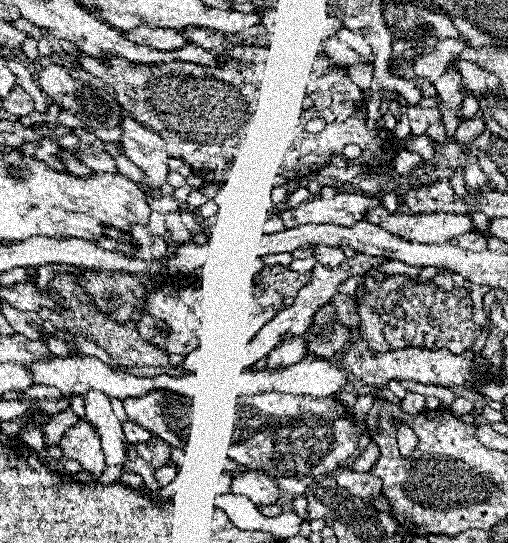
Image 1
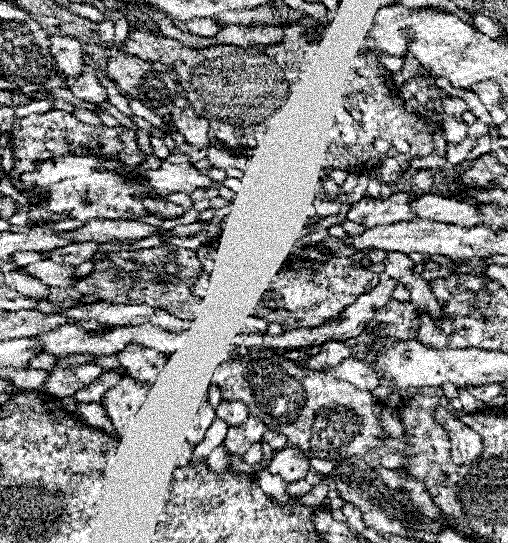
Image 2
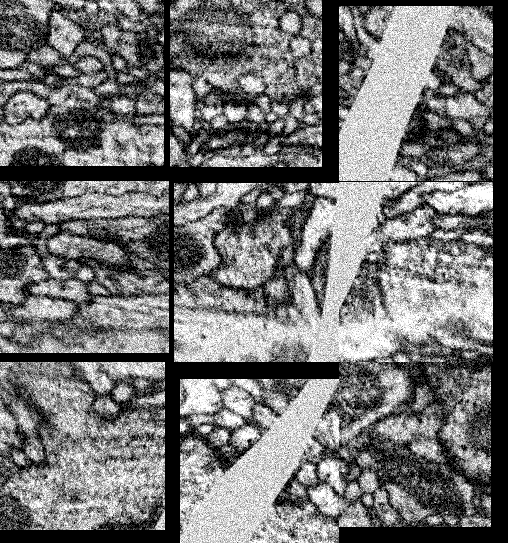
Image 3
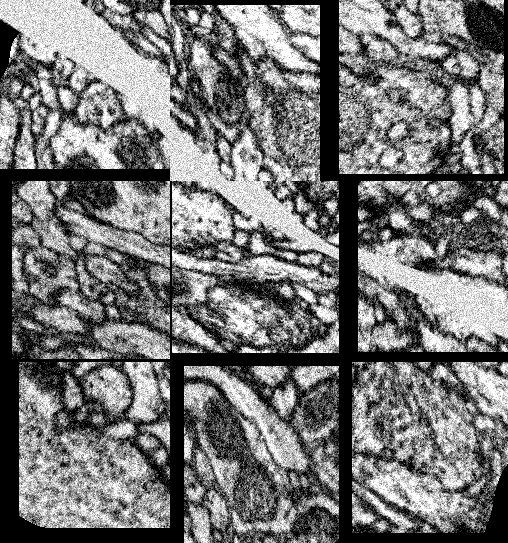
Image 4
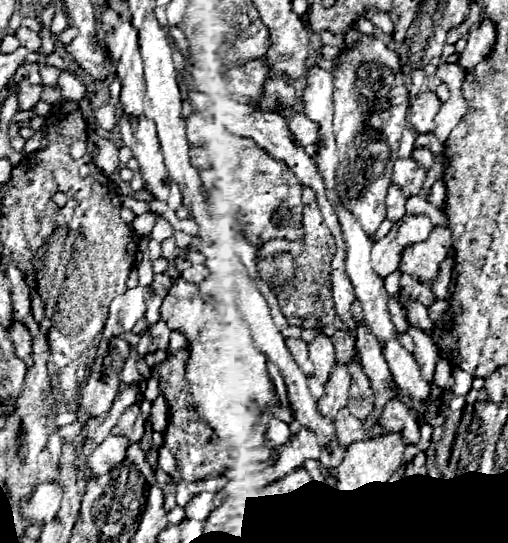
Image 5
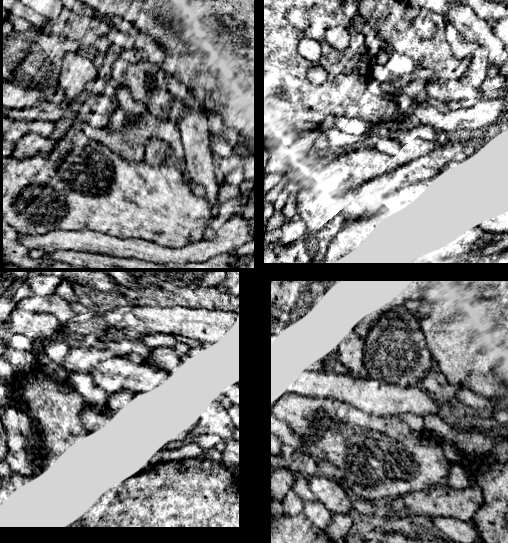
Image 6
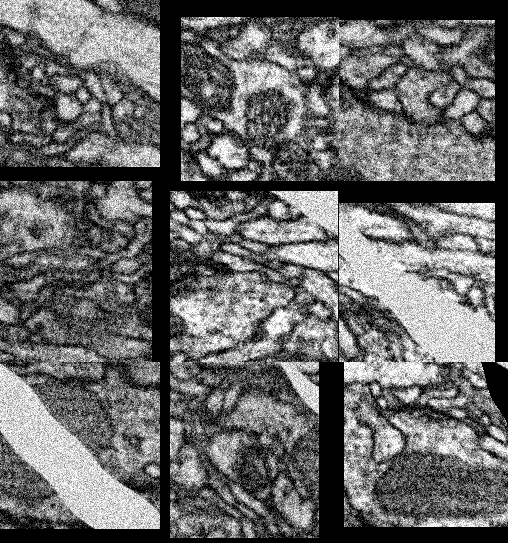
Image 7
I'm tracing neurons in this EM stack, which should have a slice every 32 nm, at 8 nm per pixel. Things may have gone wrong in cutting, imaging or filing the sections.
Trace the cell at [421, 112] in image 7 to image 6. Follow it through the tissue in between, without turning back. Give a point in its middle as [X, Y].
[121, 373]

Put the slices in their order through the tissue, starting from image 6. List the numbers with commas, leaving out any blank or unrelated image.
6, 3, 4, 1, 5, 2, 7

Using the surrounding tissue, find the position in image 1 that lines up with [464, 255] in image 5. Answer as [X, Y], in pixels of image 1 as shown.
[78, 486]

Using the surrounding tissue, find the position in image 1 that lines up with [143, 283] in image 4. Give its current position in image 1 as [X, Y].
[73, 296]

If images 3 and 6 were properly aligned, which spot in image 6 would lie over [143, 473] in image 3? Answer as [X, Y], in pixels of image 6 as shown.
[175, 521]

